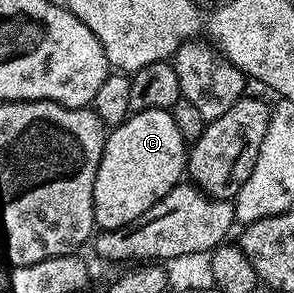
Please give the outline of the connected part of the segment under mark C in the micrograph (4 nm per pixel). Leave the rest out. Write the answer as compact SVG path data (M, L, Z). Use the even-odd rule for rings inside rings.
M168 110L132 113L126 121L114 126L106 134L93 187L96 226L103 231L120 229L145 215L153 203L184 180L188 152L188 142L177 131L177 123L173 123L173 115Z

